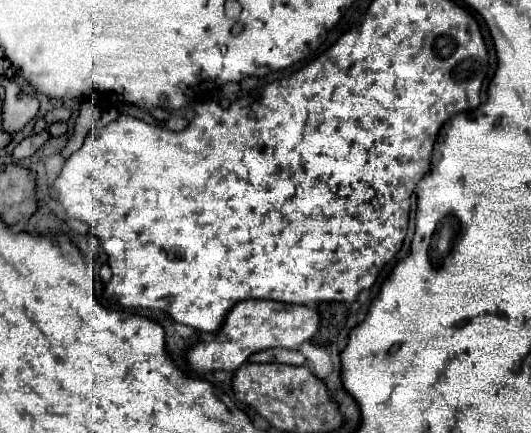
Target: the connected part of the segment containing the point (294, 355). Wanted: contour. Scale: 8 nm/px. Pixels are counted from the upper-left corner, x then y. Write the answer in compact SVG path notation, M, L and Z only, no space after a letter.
M271 349L271 351L265 353L265 359L261 357L261 361L267 363L267 361L271 361L271 357L273 357L275 363L287 363L287 365L305 365L307 363L303 353L293 351L293 349L291 351L289 349Z

